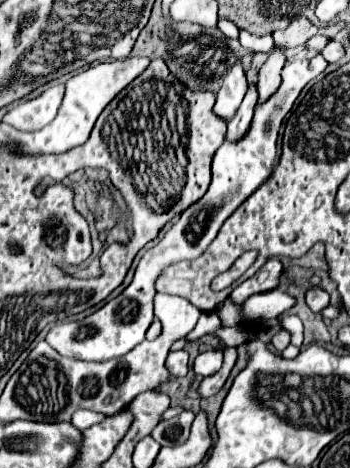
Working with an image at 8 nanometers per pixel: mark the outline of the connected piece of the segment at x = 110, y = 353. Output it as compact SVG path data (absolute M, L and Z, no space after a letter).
M315 55L313 59L289 61L283 67L281 89L269 101L265 101L265 105L257 105L257 113L253 117L253 129L249 129L245 141L237 141L237 143L225 141L217 149L213 157L213 181L209 185L209 191L189 209L185 209L179 221L165 233L165 237L141 257L135 271L135 279L127 289L123 289L121 295L117 295L105 307L97 309L95 313L87 315L81 321L67 321L55 325L45 337L51 347L55 347L65 357L75 357L85 361L107 361L129 353L135 345L139 345L145 339L145 331L153 321L153 297L157 295L155 289L157 277L163 273L165 267L177 261L201 257L205 249L211 245L211 241L217 237L225 219L269 177L273 169L273 161L277 157L277 137L283 117L291 111L303 87L319 73L323 73L327 65L329 63L321 55Z

